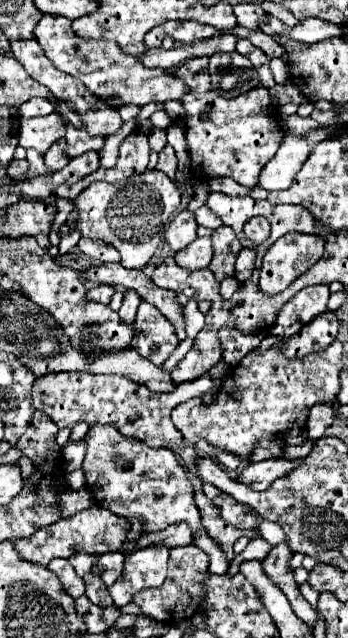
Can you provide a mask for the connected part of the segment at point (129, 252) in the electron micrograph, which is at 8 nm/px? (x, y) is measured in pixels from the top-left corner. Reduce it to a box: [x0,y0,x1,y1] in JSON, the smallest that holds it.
[60,170,180,268]

